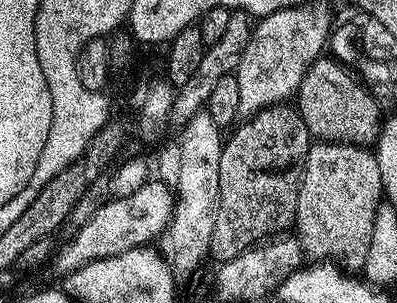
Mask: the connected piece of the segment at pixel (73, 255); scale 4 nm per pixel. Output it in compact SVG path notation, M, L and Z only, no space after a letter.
M156 178L149 179L136 193L130 194L130 198L108 198L105 201L101 208L93 210L92 217L65 244L59 245L54 256L57 277L69 276L90 262L126 254L131 248L151 245L172 221L173 193L169 185L167 188Z

